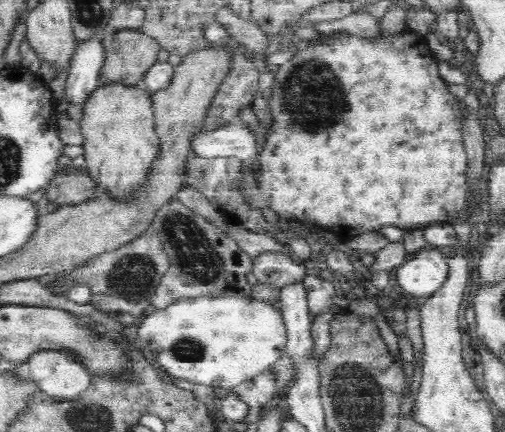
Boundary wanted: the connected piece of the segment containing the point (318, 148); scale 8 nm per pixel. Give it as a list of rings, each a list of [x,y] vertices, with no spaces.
[[[403,28],[400,34],[380,34],[374,40],[358,38],[345,32],[324,35],[322,40],[316,40],[305,50],[296,51],[291,60],[280,65],[275,74],[272,85],[272,96],[267,100],[272,124],[268,128],[262,127],[266,142],[257,158],[257,169],[255,172],[245,171],[239,180],[238,190],[243,196],[243,201],[256,210],[268,208],[280,217],[282,224],[287,226],[288,222],[302,222],[302,224],[313,224],[324,227],[326,232],[334,234],[342,244],[352,241],[356,236],[382,230],[384,227],[396,226],[398,230],[412,231],[413,229],[424,229],[428,224],[434,224],[436,220],[452,224],[458,214],[464,210],[468,186],[466,186],[466,151],[462,142],[462,114],[463,103],[448,93],[448,84],[440,77],[438,69],[440,61],[428,47],[428,42],[422,34],[414,34]]]

